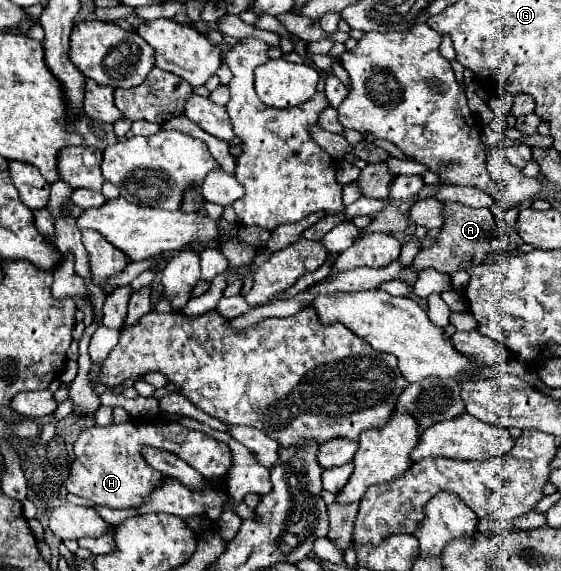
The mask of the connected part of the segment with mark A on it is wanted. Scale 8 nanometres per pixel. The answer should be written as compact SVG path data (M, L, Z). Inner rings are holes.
M442 202L444 224L438 236L438 244L418 252L412 262L412 270L420 272L424 268L436 268L438 272L452 274L456 270L466 270L472 264L480 264L486 254L500 252L498 248L508 246L508 236L500 234L490 208L470 208L460 202Z

